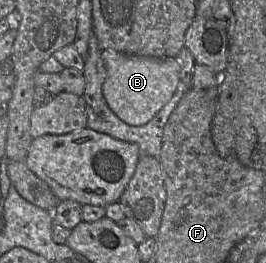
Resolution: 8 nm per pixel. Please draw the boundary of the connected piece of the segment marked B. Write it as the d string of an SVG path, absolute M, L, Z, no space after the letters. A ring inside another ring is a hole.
M102 49L101 57L106 70L103 97L109 109L128 125L140 126L149 122L178 87L180 63L177 57L138 56L113 49Z

